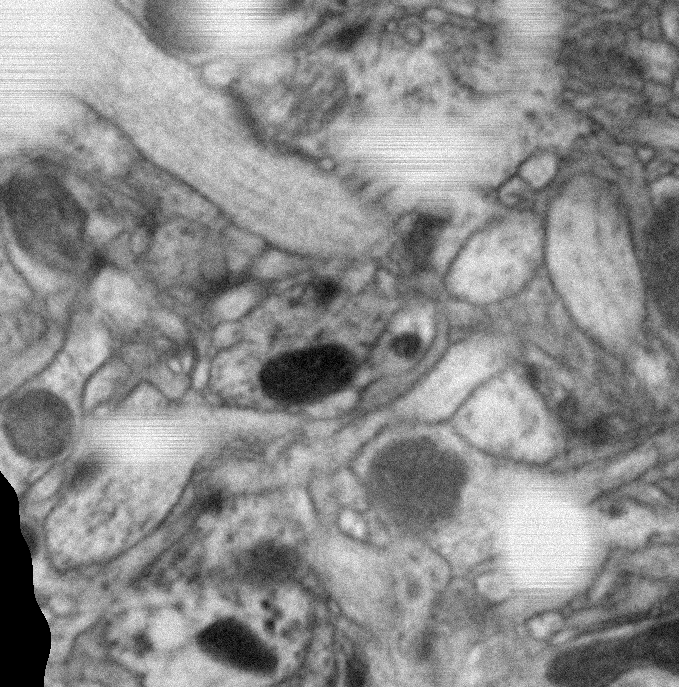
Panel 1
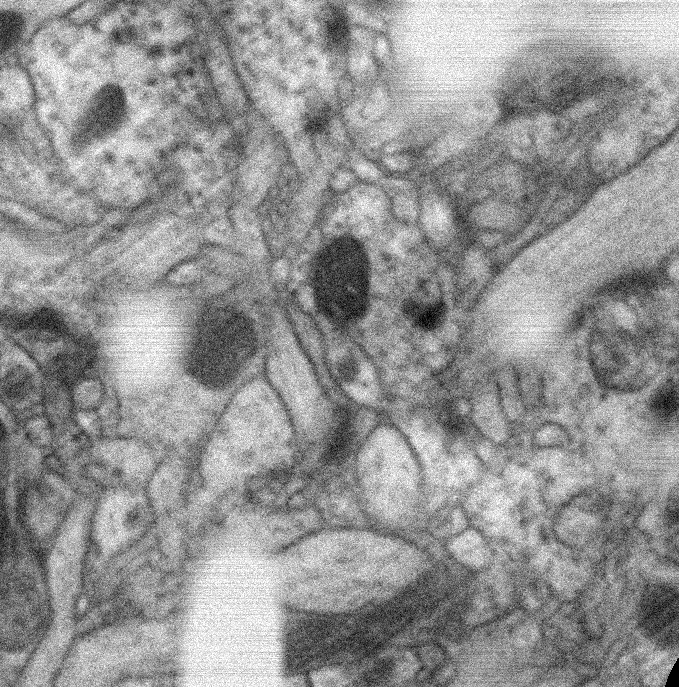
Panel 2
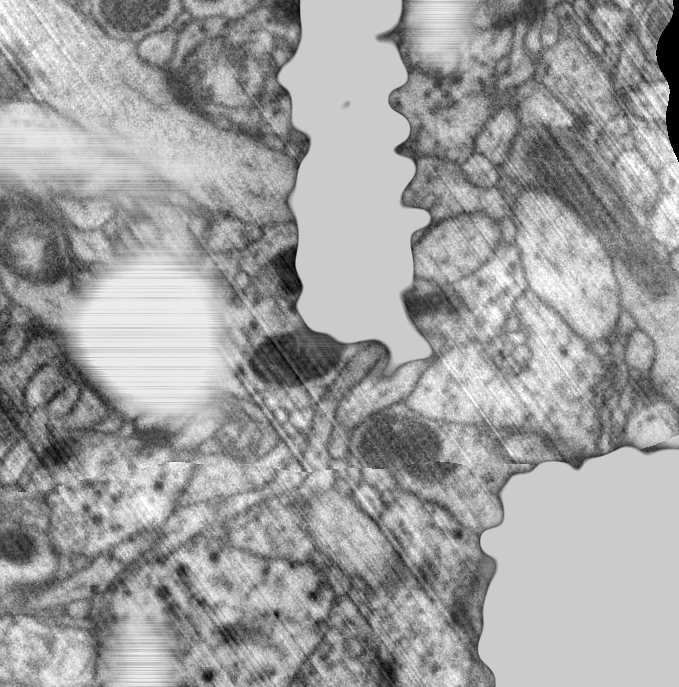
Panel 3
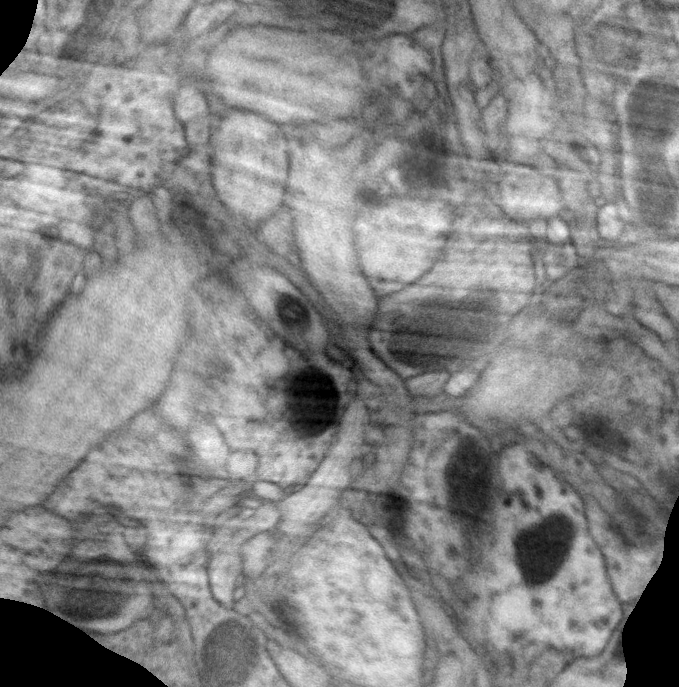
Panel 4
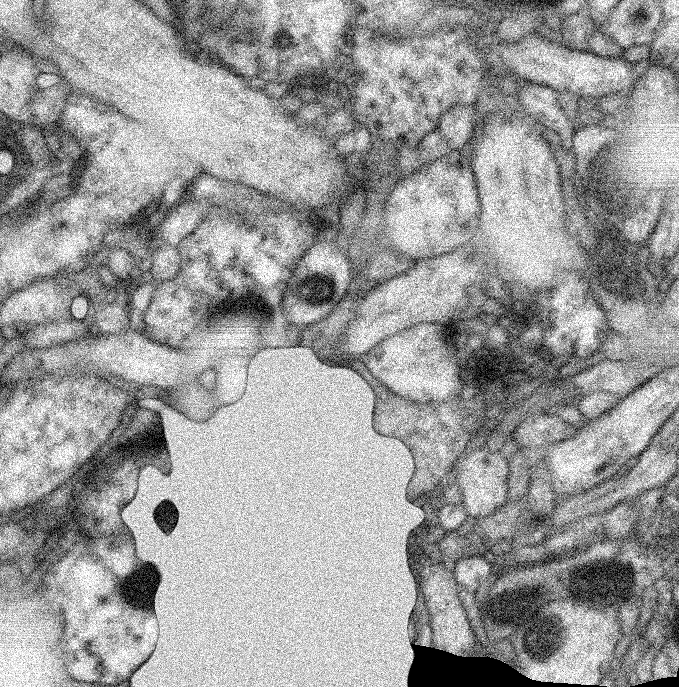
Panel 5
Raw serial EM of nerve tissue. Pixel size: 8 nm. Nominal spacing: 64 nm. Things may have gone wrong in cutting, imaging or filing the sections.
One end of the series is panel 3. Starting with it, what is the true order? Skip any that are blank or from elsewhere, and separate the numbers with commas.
3, 2, 1, 4, 5

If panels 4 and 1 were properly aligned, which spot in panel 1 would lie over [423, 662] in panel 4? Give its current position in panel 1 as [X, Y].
[88, 566]

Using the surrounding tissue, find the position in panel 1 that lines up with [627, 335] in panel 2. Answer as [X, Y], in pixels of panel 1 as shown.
[295, 103]

